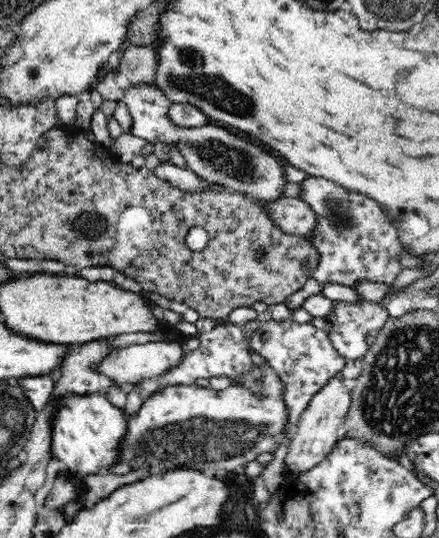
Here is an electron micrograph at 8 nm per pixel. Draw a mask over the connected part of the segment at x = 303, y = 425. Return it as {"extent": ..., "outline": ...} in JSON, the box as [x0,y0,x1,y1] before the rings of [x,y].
{"extent":[285,373,351,475],"outline":[[[338,373],[325,388],[314,395],[308,408],[295,423],[285,457],[287,469],[295,475],[314,468],[314,465],[318,465],[322,459],[326,459],[327,453],[332,451],[332,447],[337,443],[338,429],[344,423],[351,407],[351,391],[341,380],[344,378],[341,373]]]}

